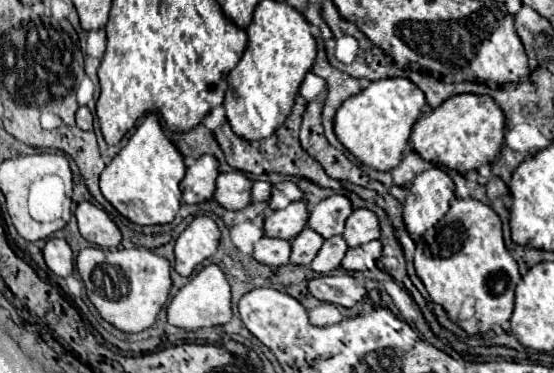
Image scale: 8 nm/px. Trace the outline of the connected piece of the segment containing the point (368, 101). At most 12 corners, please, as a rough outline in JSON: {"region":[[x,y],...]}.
{"region":[[377,79],[335,115],[337,139],[363,163],[401,161],[423,91]]}

